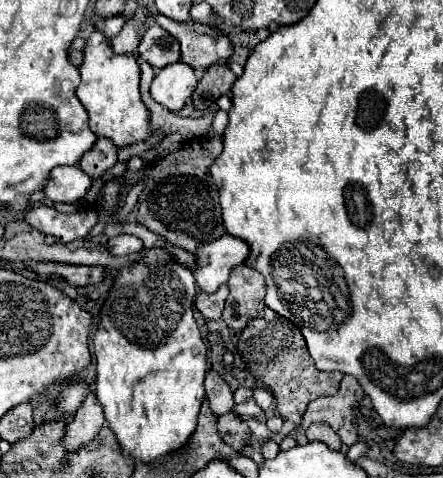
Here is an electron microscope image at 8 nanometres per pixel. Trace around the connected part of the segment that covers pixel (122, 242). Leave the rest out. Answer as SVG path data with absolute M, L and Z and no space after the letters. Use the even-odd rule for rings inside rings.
M119 234L119 236L115 236L115 240L111 238L107 242L107 248L109 248L109 252L115 252L115 256L125 256L131 252L141 252L143 240L137 236L131 236L131 234Z

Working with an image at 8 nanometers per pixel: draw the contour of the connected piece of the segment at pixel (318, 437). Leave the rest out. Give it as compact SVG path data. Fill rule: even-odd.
M311 424L307 428L307 438L309 438L309 442L323 442L323 444L327 444L331 450L339 450L341 448L339 436L327 424Z

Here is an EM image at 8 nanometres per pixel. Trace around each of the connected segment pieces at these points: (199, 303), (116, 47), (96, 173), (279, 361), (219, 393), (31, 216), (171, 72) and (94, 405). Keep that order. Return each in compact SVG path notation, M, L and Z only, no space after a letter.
M223 284L217 292L213 294L207 294L207 292L199 292L195 296L195 306L197 310L207 318L207 320L219 320L221 318L221 312L223 312L223 304L225 304L225 298L229 294L229 288L227 284Z
M137 6L137 18L133 24L125 24L123 30L111 38L111 48L115 54L131 54L137 50L137 44L143 34L143 16L141 16L141 6Z
M99 138L93 148L89 152L83 154L83 158L79 160L81 170L91 176L93 180L99 178L107 168L111 168L117 162L117 148L113 146L111 140Z
M271 308L265 310L263 318L249 320L245 330L239 334L237 350L247 368L273 392L279 414L285 420L291 420L295 426L301 424L307 404L319 396L333 396L343 378L343 374L321 374L307 352L301 330Z
M215 370L207 372L205 378L205 394L207 394L207 402L209 408L215 416L227 414L233 408L233 392L229 388L229 384L221 378L221 374L217 374Z
M37 206L25 214L27 224L43 234L53 234L59 242L71 242L85 238L97 222L97 210L77 210L73 214L61 214L55 208Z
M185 62L169 64L159 70L151 84L151 96L155 102L167 106L171 112L179 112L185 108L187 100L197 88L195 70L189 68Z
M91 390L81 402L81 406L77 408L77 414L67 430L67 438L65 438L67 450L77 450L79 446L91 442L103 424L105 424L105 418L103 418L101 404L95 392Z

